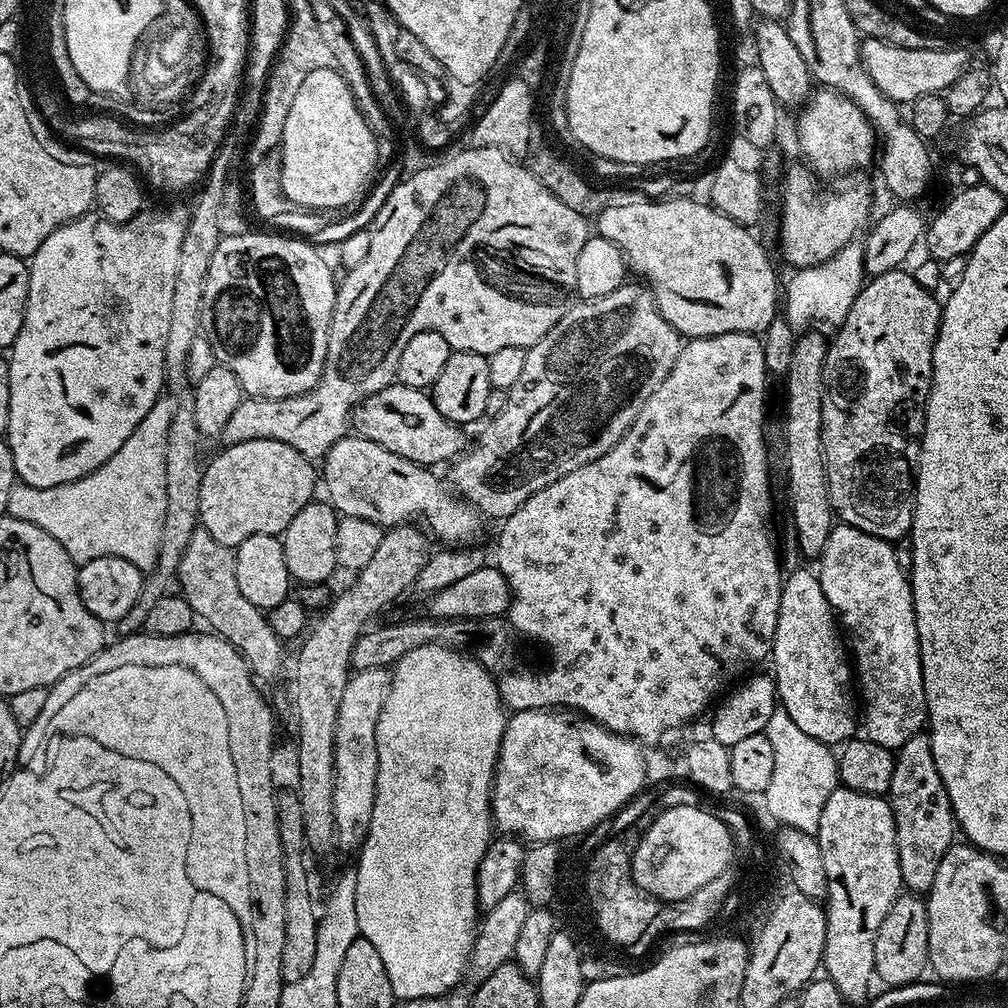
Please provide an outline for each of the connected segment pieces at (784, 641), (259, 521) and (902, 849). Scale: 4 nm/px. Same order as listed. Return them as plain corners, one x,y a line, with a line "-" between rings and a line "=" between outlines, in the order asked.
796,568
785,575
780,591
778,626
774,630
770,653
771,664
779,707
784,708
786,714
794,718
794,723
806,734
810,734
810,738
822,742
825,746
840,746
857,735
858,704
854,699
854,668
850,663
850,652
838,627
836,614
832,611
830,602
826,602
826,594
822,594
819,575
813,569
811,572
808,568
=
254,440
250,444
228,444
226,450
228,450
228,452
220,452
217,454
216,457
213,458
212,468
209,468
208,466
203,469
203,484
201,486
201,492
200,492
200,516
202,517
203,531
206,531
209,534
211,534
211,536
213,536
216,540
220,541
221,544
225,544
227,548
235,549
237,544
241,544
243,540
245,540
246,538
250,538
251,536
253,536
254,534
258,534
259,532
270,532
273,534
283,533
284,526
285,524
288,524
290,522
290,518
294,514
298,514
298,510
302,510
302,506
306,506
307,504
313,503
315,496
312,496
312,495
315,494
316,488
318,492
318,472
317,472
317,469
316,469
316,472
314,469
312,469
312,468
315,468
313,461
307,460
302,454
298,454
298,450
294,450
294,446
290,446
286,442
278,442
276,444
273,440
=
921,734
910,738
900,748
894,752
896,761
894,762
894,778
890,781
890,790
886,797
888,805
892,807
894,814
894,822
896,823
896,845
898,846
898,870
902,874
902,885
909,893
926,894
934,886
934,874
938,874
938,862
942,862
942,858
946,854
946,850
952,847
958,836
958,825
956,823
956,815
952,812
950,806
950,798
946,794
946,786
942,786
942,774
938,774
938,766
934,766
934,750
932,749
932,738
927,734

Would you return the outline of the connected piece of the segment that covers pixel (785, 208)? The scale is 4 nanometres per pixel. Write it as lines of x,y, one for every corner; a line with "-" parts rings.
797,162
787,172
788,169
782,176
784,201
780,204
780,252
793,269
809,268
826,262
826,258
838,254
842,246
857,239
859,232
856,231
869,223
872,188
864,177
867,175
856,174
841,183
845,184
841,186
840,192
826,192
820,188
821,181
812,169
803,163

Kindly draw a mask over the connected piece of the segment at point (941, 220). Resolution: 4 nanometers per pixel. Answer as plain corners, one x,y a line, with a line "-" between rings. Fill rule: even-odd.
980,183
978,186
960,188
936,212
936,217
929,219
926,224
926,244
928,240
927,255
931,259
941,262
947,260
959,261
967,257
968,253
986,234
986,230
998,220
1006,210
1006,198
998,194
998,190
989,184
-
960,256
960,257
959,257

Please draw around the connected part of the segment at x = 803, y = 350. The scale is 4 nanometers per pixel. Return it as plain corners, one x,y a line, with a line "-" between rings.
809,330
795,337
796,345
786,377
788,393
784,396
784,468
788,471
788,504
792,507
796,544
802,555
812,558
820,557
834,526
830,470
824,464
822,450
824,359
829,345
824,334
820,330

